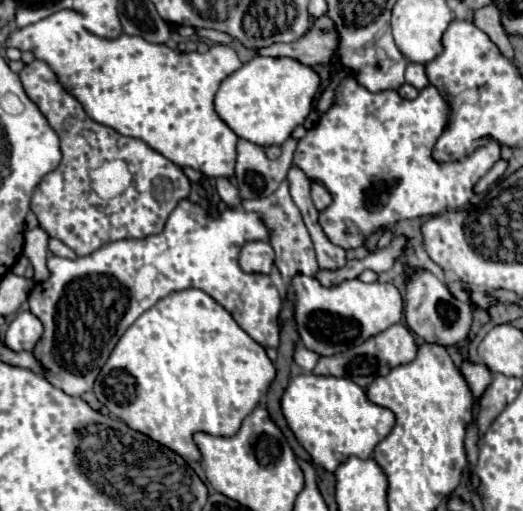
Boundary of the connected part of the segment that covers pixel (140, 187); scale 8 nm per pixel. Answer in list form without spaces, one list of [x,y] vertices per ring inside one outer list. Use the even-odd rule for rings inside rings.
[[[34,60],[32,64],[26,64],[18,76],[28,98],[40,108],[48,124],[58,134],[62,150],[60,166],[50,172],[32,194],[30,206],[38,218],[38,224],[48,230],[52,238],[58,238],[70,246],[78,256],[88,256],[104,244],[116,240],[140,240],[162,232],[164,224],[158,224],[158,220],[164,222],[174,206],[190,194],[190,180],[182,168],[154,152],[142,140],[122,136],[116,130],[88,118],[82,104],[60,84],[58,76],[46,62]],[[114,158],[124,160],[134,178],[126,192],[112,200],[102,200],[92,190],[88,170],[98,166],[102,160]]]

